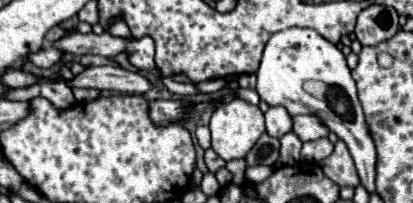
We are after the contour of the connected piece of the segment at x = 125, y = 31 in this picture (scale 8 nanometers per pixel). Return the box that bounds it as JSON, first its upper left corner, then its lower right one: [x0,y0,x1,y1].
[107,20,132,38]

